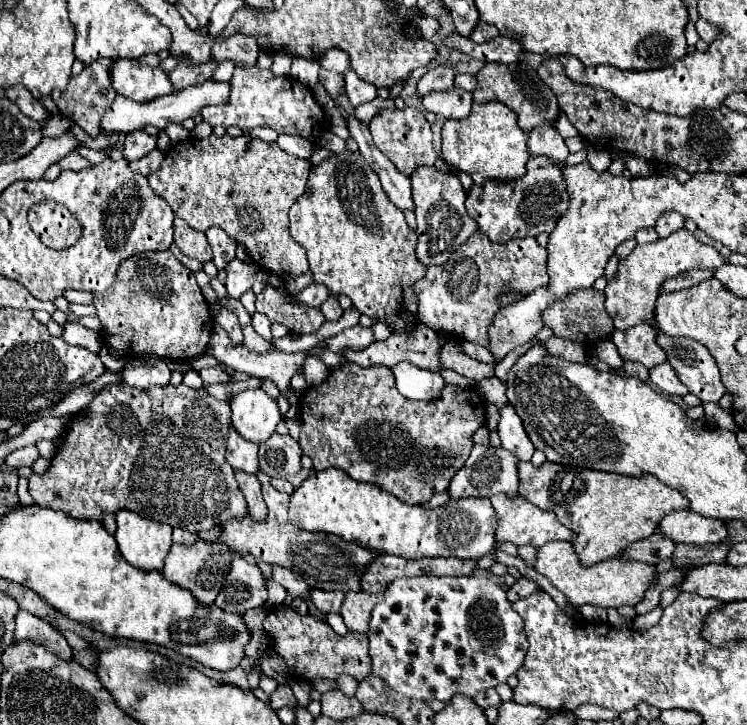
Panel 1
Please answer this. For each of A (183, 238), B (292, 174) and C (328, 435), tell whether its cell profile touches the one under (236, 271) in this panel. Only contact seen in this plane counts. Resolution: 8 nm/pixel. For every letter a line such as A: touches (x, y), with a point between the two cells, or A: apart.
A: apart
B: touches (253, 262)
C: apart

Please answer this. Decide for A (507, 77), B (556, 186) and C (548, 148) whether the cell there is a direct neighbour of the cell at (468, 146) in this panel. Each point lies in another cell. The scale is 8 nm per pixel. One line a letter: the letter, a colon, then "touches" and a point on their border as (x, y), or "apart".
A: touches (506, 106)
B: touches (504, 180)
C: touches (526, 145)

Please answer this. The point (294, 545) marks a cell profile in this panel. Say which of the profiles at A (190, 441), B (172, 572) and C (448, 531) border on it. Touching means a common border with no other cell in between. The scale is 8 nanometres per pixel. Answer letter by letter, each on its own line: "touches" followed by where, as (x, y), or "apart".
A: touches (232, 519)
B: touches (226, 548)
C: touches (324, 532)

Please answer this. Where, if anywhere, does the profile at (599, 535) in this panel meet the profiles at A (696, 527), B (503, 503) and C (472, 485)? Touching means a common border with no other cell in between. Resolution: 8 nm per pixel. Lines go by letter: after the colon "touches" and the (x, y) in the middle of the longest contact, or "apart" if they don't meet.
A: touches (666, 514)
B: touches (551, 513)
C: touches (518, 476)

